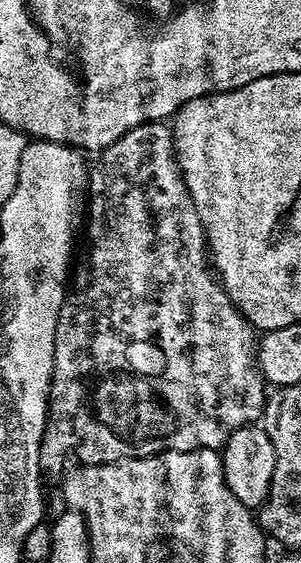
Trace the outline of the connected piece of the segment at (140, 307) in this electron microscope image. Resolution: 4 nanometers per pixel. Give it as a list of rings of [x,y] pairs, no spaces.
[[[147,122],[138,128],[122,135],[114,144],[110,144],[105,150],[99,151],[100,158],[95,163],[91,163],[88,172],[88,188],[86,191],[86,230],[88,226],[88,247],[84,250],[84,255],[79,255],[78,261],[74,266],[74,273],[70,278],[70,289],[67,291],[64,303],[58,316],[58,324],[54,332],[54,369],[52,370],[52,383],[48,393],[48,404],[53,411],[65,410],[72,417],[72,438],[76,441],[74,453],[80,458],[85,466],[97,466],[107,462],[117,462],[127,458],[145,458],[151,454],[161,454],[163,450],[215,450],[219,451],[231,433],[243,426],[253,425],[263,415],[266,405],[266,383],[256,367],[256,347],[258,345],[257,331],[244,319],[242,312],[230,300],[230,296],[224,291],[220,284],[220,279],[214,273],[210,259],[208,257],[208,247],[204,241],[204,229],[202,220],[192,203],[190,192],[186,188],[183,175],[180,173],[180,166],[176,163],[176,149],[172,143],[172,127],[164,122]]]

